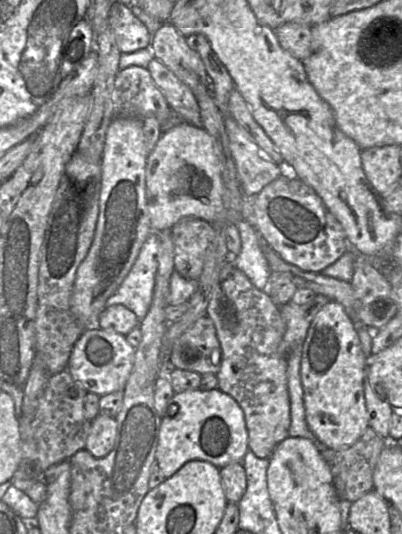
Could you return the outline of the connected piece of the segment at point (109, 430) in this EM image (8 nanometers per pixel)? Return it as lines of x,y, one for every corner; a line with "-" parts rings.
98,415
91,421
85,450
95,458
107,456
113,449
117,434
117,424
113,417

